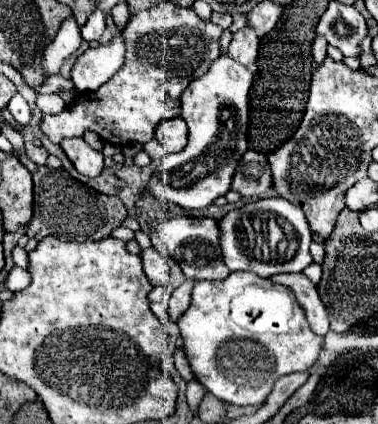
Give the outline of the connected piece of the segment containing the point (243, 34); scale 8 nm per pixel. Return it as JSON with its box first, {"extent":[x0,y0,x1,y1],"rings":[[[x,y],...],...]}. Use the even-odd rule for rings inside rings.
{"extent":[227,26,259,66],"rings":[[[245,26],[233,34],[233,40],[227,48],[227,56],[241,62],[243,66],[253,66],[257,60],[257,50],[259,38],[251,26]]]}

